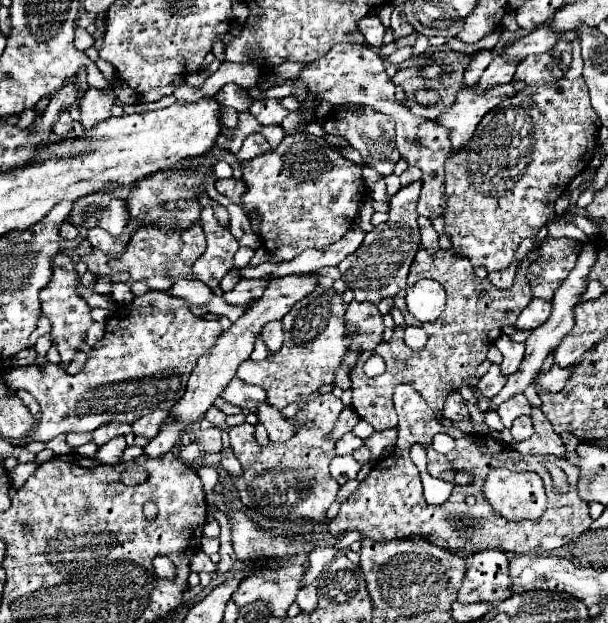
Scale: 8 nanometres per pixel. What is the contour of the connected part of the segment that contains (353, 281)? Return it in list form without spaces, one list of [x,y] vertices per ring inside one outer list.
[[[415,181],[403,187],[397,195],[391,197],[389,219],[377,225],[371,233],[365,235],[361,247],[339,263],[339,271],[343,273],[343,281],[349,289],[353,289],[357,301],[379,303],[387,297],[397,295],[407,287],[407,273],[415,253],[419,251],[419,227],[417,227],[417,199],[423,181]]]

